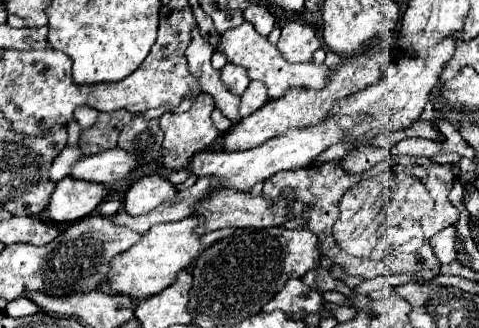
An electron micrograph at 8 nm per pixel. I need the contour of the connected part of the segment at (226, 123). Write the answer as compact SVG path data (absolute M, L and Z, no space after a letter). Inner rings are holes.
M215 109L215 111L211 113L211 119L213 119L213 125L217 127L219 133L227 133L227 131L233 127L233 121L227 119L219 109Z

